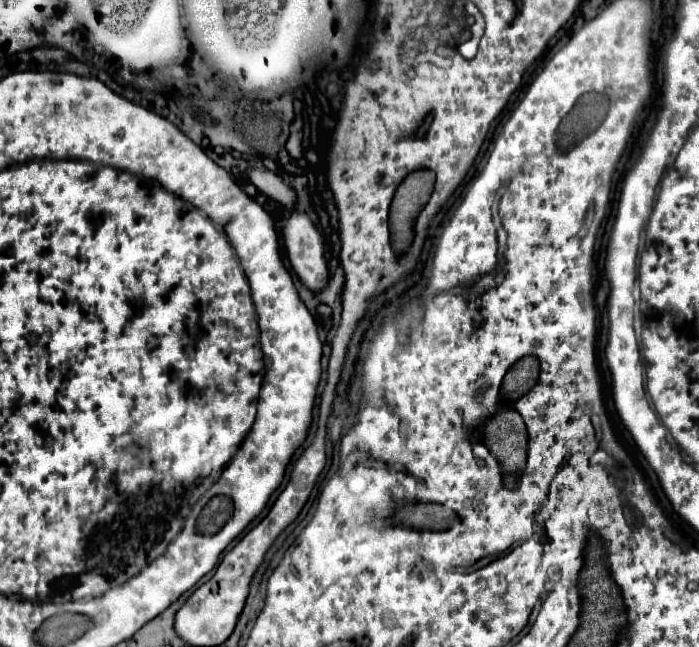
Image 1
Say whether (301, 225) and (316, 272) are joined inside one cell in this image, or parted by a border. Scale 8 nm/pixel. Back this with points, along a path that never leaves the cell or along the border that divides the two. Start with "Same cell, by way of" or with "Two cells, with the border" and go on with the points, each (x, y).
Same cell, by way of (316, 248)

